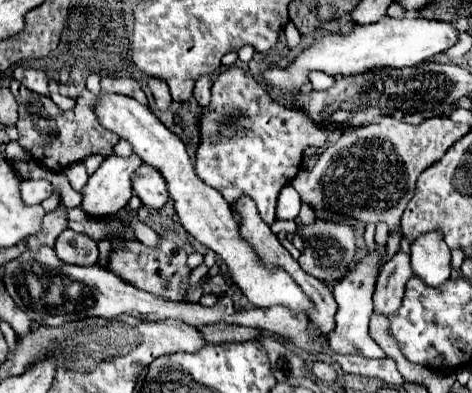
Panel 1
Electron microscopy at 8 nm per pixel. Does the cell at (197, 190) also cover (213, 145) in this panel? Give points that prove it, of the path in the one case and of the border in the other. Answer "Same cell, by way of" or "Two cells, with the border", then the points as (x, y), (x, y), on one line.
Two cells, with the border (193, 163), (198, 178), (222, 194), (223, 199), (230, 205), (234, 220), (240, 225)

